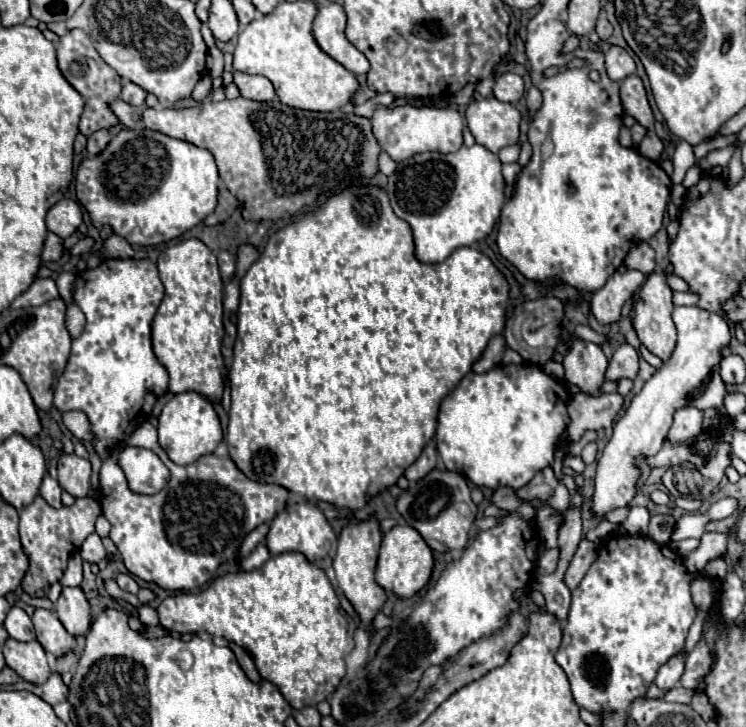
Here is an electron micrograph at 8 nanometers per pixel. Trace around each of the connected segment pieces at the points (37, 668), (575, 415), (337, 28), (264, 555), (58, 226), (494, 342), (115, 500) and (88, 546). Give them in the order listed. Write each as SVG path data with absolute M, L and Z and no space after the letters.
M6 639L6 643L2 645L4 651L4 659L6 663L26 681L32 683L44 683L50 675L50 665L46 659L46 651L42 649L42 645L34 639L34 641L16 641L16 639Z
M578 393L568 401L568 433L572 441L578 441L586 429L604 429L610 427L622 409L622 395L608 393L600 397L590 397Z
M338 3L320 7L314 19L314 37L322 51L342 63L354 75L368 73L368 59L346 39L346 13Z
M260 543L248 557L244 557L242 569L244 569L244 571L252 571L254 567L262 567L262 563L264 563L266 559L270 559L270 551L268 551L268 547L266 547L264 543Z
M60 199L56 205L50 207L46 215L48 231L56 233L58 237L72 235L80 223L82 223L82 209L72 199Z
M502 335L494 336L488 343L482 357L474 363L472 371L475 373L485 373L501 363L504 352L504 338Z
M148 421L126 443L154 451L170 469L172 477L156 495L136 495L128 489L126 477L116 463L118 453L112 453L100 469L98 503L102 515L112 525L110 539L122 553L126 569L162 589L192 591L204 587L220 563L238 553L244 537L264 521L272 521L290 501L286 487L246 479L230 457L210 453L200 457L198 463L186 467L176 465L160 447L156 427Z
M92 533L92 535L86 537L86 541L80 547L80 555L88 563L100 563L106 557L104 545L102 545L102 541L100 541L100 537L96 533Z

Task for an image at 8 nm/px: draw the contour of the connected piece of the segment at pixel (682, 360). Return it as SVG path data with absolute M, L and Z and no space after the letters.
M674 307L672 313L674 325L678 329L678 345L672 357L658 369L650 381L642 387L642 391L632 399L624 417L618 419L614 427L614 435L606 445L596 473L596 489L592 499L592 511L596 515L604 515L616 507L626 507L636 495L636 479L640 471L634 467L634 459L642 459L658 453L664 437L672 425L672 415L676 409L684 405L694 405L698 409L722 407L724 395L728 393L726 383L720 379L718 363L720 351L730 343L728 323L700 307Z

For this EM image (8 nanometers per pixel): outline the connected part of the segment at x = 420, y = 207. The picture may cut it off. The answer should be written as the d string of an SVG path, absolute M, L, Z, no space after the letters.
M474 143L472 147L462 145L454 153L428 151L428 153L418 153L410 159L400 161L396 171L388 177L386 191L390 195L394 213L400 219L408 221L414 231L416 257L422 263L442 263L454 249L474 245L492 233L500 217L500 209L504 205L504 185L506 183L502 177L502 163L498 155Z

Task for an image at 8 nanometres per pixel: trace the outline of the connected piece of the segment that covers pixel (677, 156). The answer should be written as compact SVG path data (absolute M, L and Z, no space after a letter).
M680 141L674 155L672 155L672 163L674 163L674 175L672 175L672 183L680 185L684 179L684 171L688 171L694 165L694 157L690 157L690 143Z

